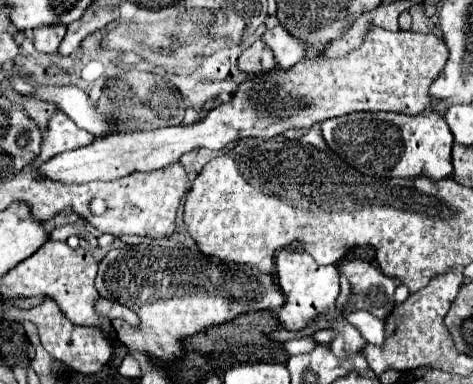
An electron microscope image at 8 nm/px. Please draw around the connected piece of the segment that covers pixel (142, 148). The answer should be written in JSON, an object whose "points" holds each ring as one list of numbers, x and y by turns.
{"points":[[370,27,364,43,338,59,326,59,322,53,312,53,310,57,302,59,290,69,272,69,266,73,258,73,252,79,240,83,238,91,232,95,228,103,214,107,204,119,192,125,176,125,176,127,162,127,154,131,134,131,134,133,116,133,108,135,108,139,96,139,88,147,80,147,70,153,60,153,52,157,40,169,42,175,48,179,56,179,62,183,88,183,88,181,112,181,120,179,134,171,156,171,166,167,172,161,178,161,180,155,208,147,208,149,224,149,230,141,242,137,260,137,270,139,288,129,310,129,312,125,330,119,342,117,354,111,396,111,404,115,420,115,432,105,432,97,428,89,436,75,448,61,448,47,444,45,442,37,414,33,414,31,388,31,382,27]]}

